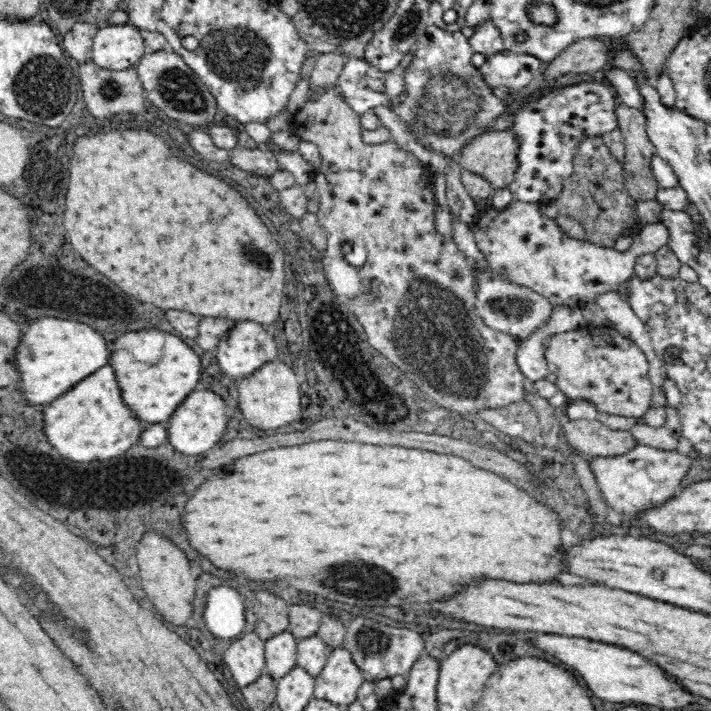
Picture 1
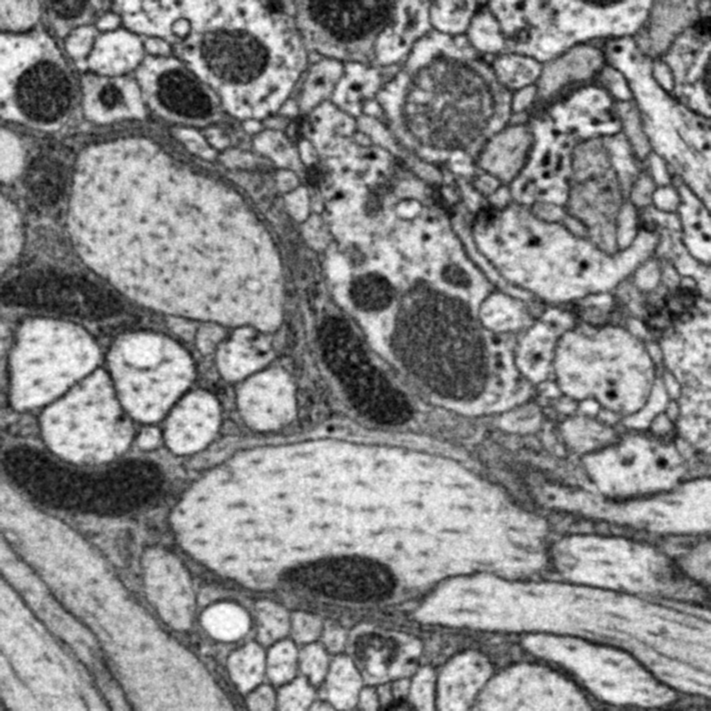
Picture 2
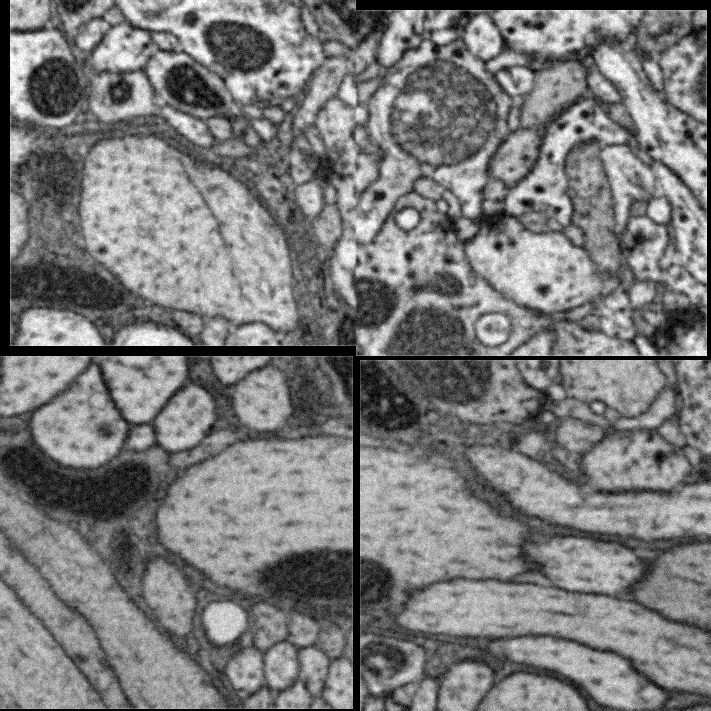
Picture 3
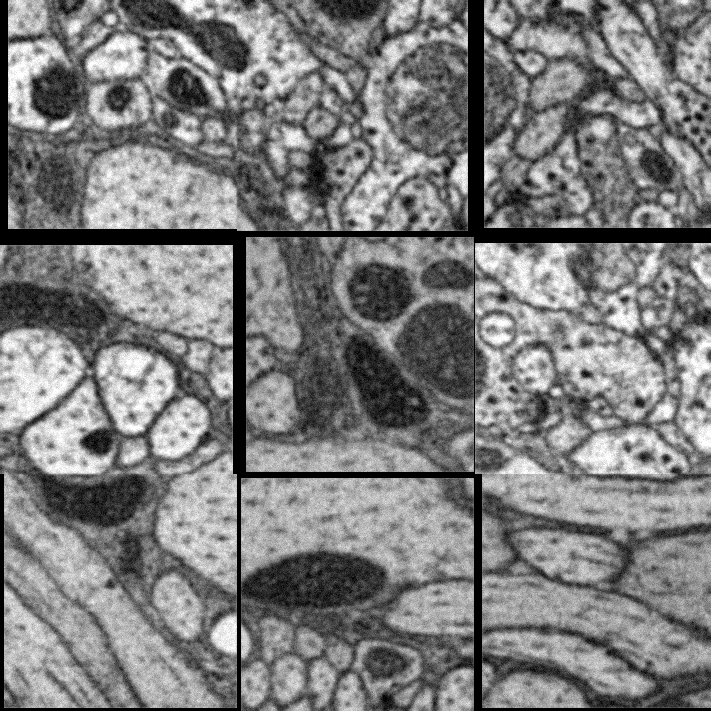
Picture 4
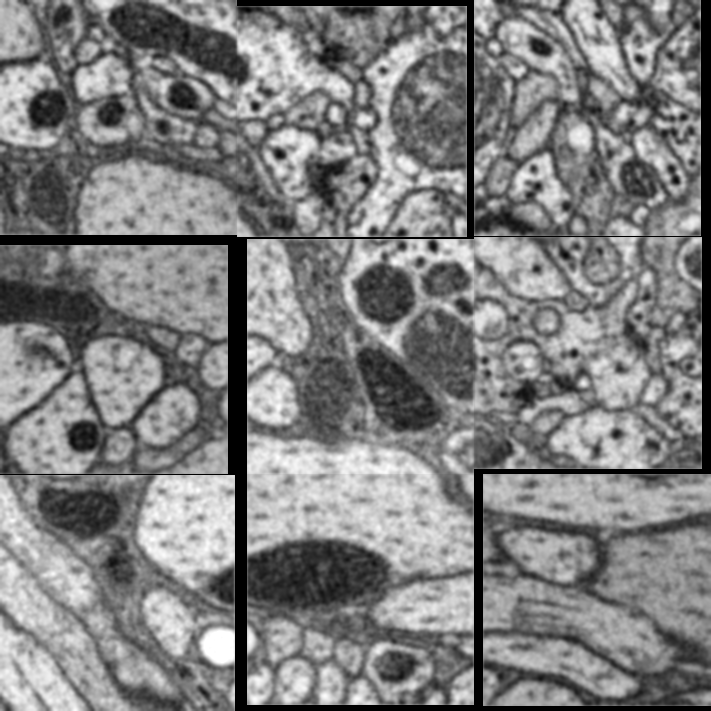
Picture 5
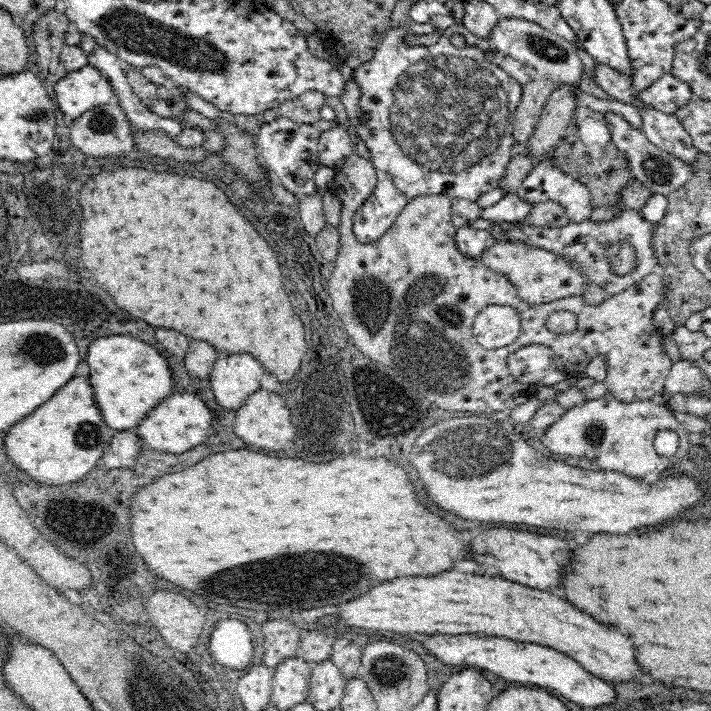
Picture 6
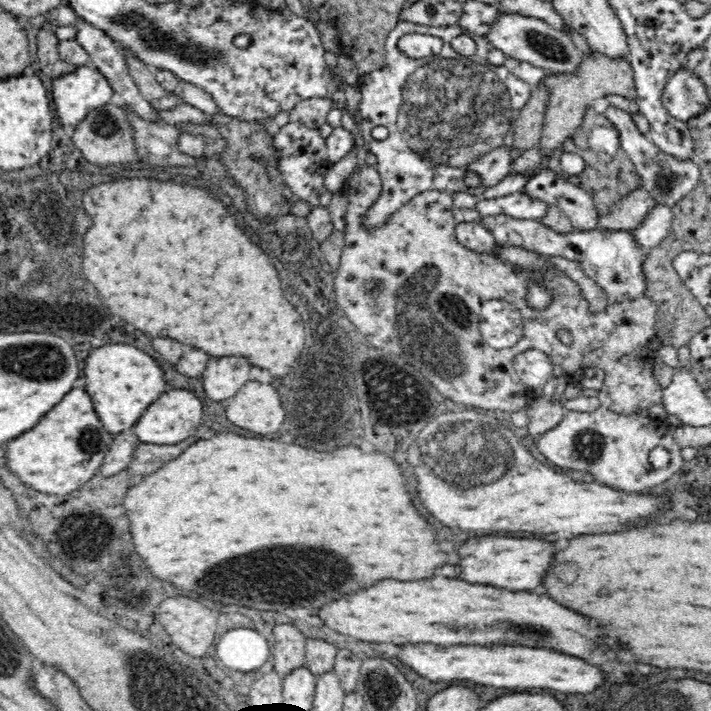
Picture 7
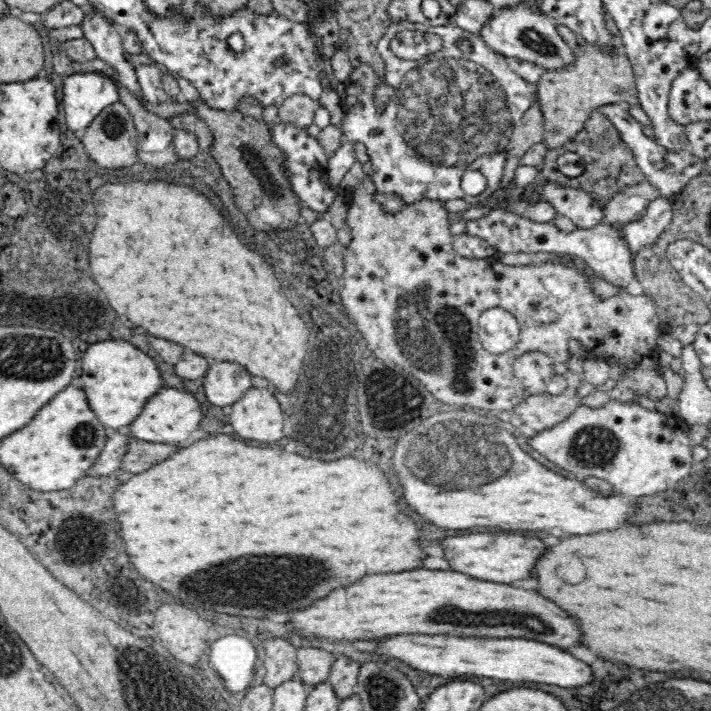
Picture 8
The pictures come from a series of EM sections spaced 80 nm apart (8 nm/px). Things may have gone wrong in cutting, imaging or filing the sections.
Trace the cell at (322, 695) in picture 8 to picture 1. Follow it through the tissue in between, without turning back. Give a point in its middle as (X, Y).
(312, 654)

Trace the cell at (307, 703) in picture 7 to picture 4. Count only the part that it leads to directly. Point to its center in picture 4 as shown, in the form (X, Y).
(290, 674)

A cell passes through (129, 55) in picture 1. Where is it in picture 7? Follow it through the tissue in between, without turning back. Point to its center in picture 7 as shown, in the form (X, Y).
(75, 95)

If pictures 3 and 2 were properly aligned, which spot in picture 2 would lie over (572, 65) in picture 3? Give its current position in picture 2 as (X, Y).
(577, 56)

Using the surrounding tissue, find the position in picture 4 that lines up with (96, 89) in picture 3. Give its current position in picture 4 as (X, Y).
(95, 90)

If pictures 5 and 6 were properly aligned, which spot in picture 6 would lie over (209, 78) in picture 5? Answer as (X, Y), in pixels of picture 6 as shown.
(197, 80)

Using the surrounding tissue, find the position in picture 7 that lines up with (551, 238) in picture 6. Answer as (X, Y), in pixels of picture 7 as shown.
(552, 241)

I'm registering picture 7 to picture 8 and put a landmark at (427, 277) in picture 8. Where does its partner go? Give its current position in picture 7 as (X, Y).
(428, 269)

